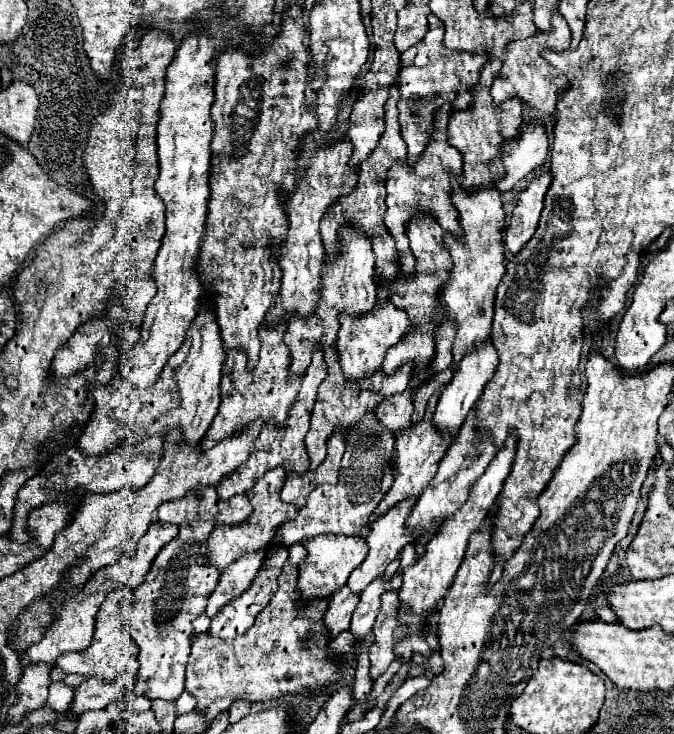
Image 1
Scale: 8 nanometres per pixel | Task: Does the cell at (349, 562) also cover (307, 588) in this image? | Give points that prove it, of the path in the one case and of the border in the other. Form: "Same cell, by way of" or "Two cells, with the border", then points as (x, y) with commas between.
Same cell, by way of (331, 570), (327, 590)

